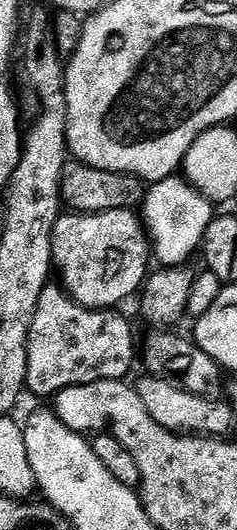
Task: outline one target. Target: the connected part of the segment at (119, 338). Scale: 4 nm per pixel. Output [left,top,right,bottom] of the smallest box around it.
[25,285,133,401]

